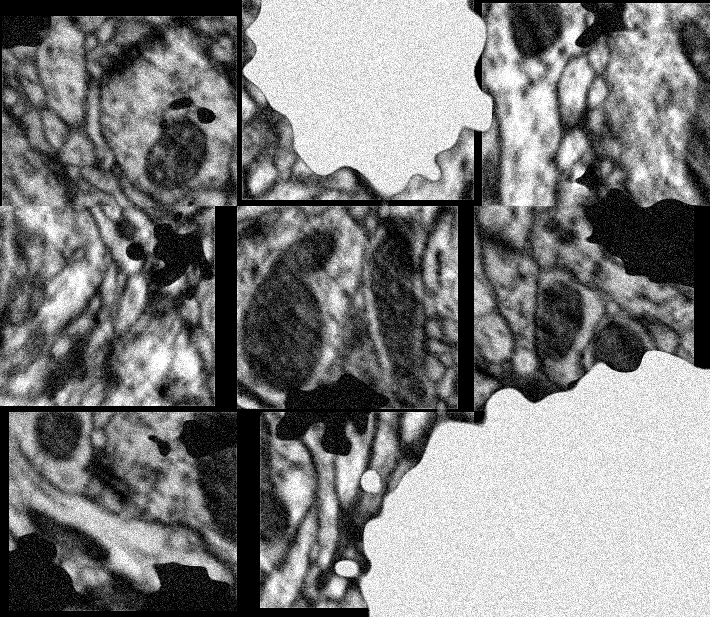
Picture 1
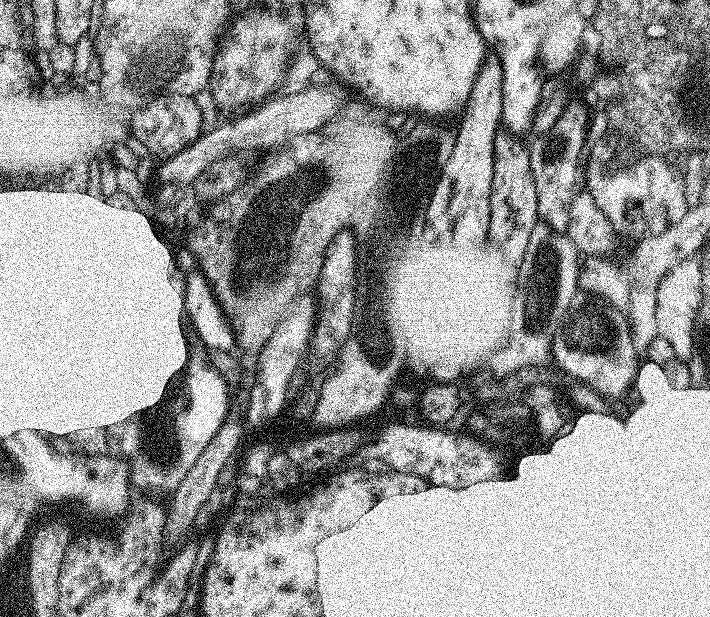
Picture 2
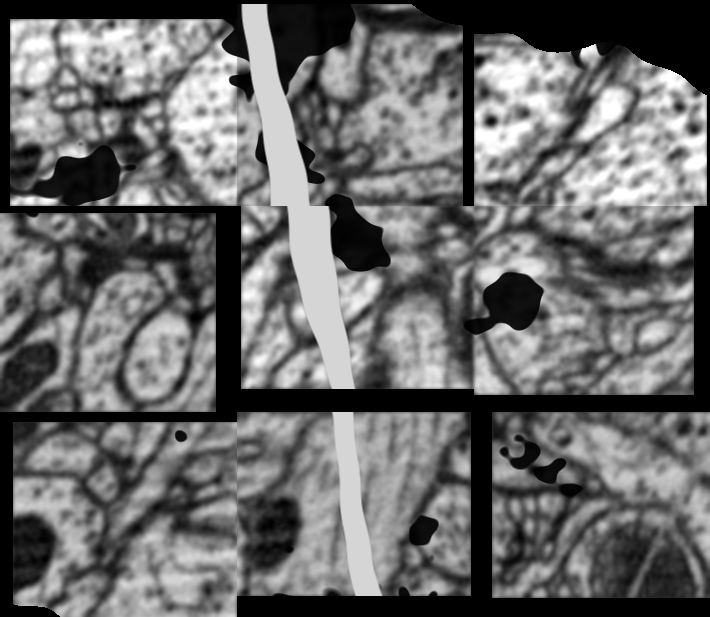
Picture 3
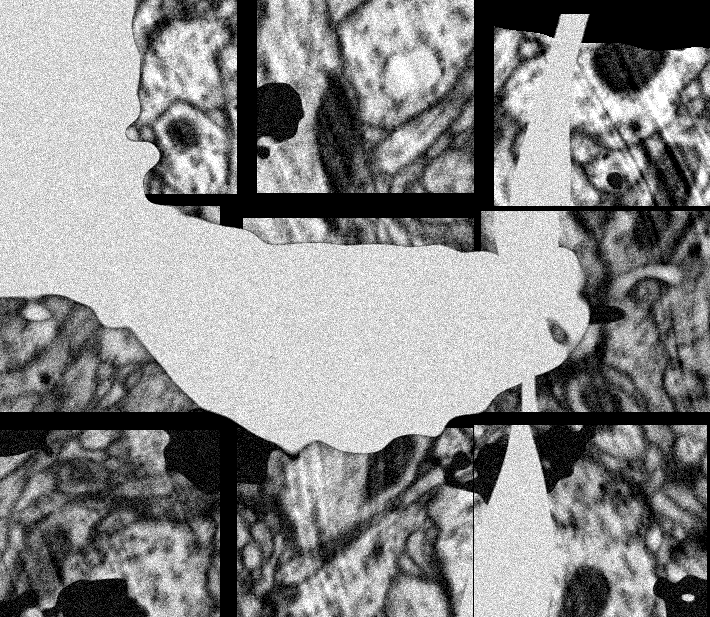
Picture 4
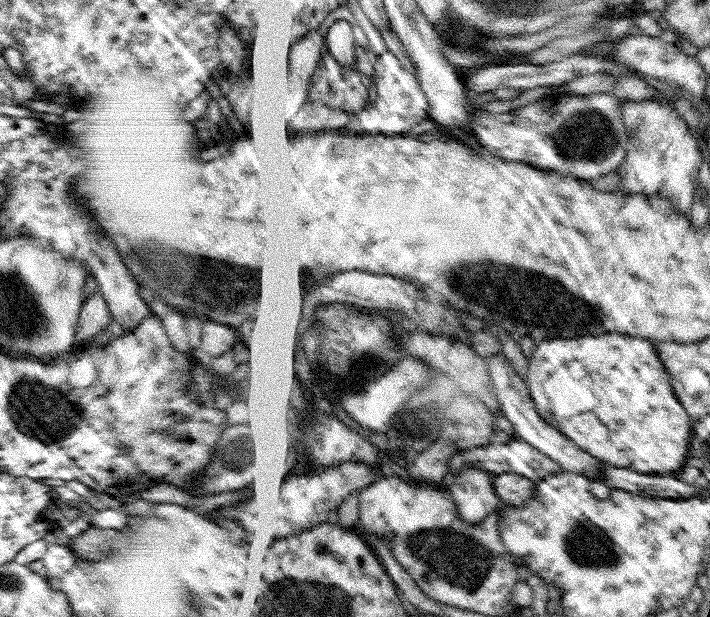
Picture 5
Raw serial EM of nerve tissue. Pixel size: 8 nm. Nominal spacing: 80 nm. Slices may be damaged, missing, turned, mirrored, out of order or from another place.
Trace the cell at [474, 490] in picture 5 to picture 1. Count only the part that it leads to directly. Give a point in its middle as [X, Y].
[575, 89]

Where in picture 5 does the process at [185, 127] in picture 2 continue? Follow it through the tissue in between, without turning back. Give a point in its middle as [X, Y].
[577, 138]

